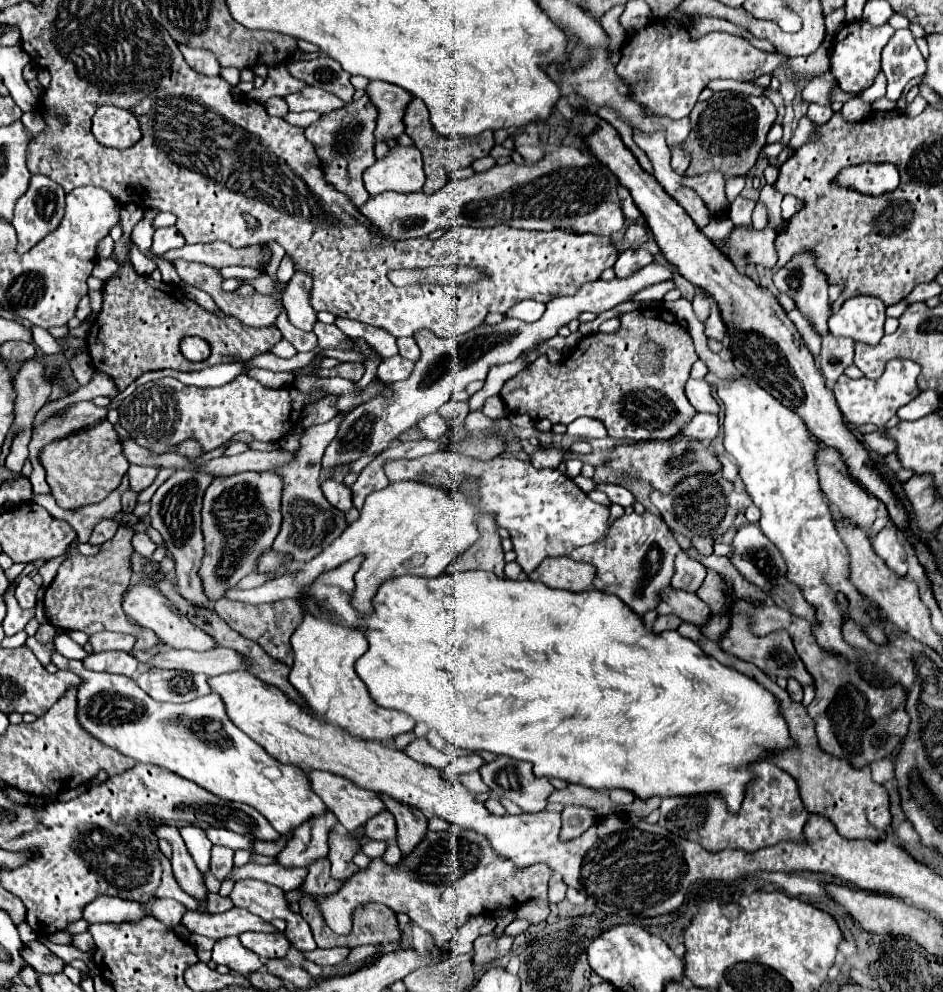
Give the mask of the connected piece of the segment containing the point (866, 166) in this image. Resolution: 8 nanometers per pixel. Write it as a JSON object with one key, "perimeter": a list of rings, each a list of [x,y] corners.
{"perimeter":[[[862,163],[842,169],[834,183],[864,195],[882,195],[898,185],[898,169],[892,163]]]}

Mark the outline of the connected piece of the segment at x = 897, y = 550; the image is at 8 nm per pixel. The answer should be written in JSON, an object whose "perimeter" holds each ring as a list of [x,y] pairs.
{"perimeter":[[[888,523],[874,539],[872,539],[872,549],[874,553],[898,575],[904,577],[908,571],[908,561],[906,561],[906,551],[904,545],[896,537],[896,527]]]}

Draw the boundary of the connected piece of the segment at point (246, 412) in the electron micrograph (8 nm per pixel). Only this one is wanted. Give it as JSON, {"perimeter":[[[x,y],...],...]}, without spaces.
{"perimeter":[[[238,375],[228,385],[216,389],[188,387],[172,377],[164,377],[138,385],[136,391],[120,403],[118,411],[120,425],[134,437],[134,441],[156,453],[172,451],[176,443],[186,439],[196,439],[204,451],[212,451],[242,431],[250,433],[256,441],[278,441],[294,427],[294,401],[300,401],[302,413],[308,403],[324,397],[326,391],[322,387],[314,387],[308,393],[296,387],[270,389],[248,375]]]}

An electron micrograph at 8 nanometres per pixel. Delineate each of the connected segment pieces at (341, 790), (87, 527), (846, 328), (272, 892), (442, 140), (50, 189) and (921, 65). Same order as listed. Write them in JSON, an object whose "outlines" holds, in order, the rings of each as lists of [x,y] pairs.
{"outlines":[[[[310,771],[306,777],[310,781],[310,789],[314,789],[314,793],[326,803],[326,807],[348,831],[354,831],[384,811],[378,793],[360,789],[352,781],[322,771]]],[[[128,477],[122,479],[120,487],[116,491],[112,491],[102,503],[96,505],[86,505],[86,507],[78,507],[78,509],[62,509],[56,504],[51,494],[34,494],[33,501],[44,507],[56,519],[62,519],[66,523],[72,525],[72,529],[78,533],[78,541],[86,543],[92,527],[102,521],[102,519],[110,519],[114,513],[120,511],[120,493],[128,487]]],[[[858,295],[848,299],[838,313],[832,313],[828,327],[834,337],[850,337],[854,341],[866,343],[866,345],[878,345],[878,341],[884,335],[884,319],[886,319],[886,305],[878,301],[878,297],[868,297],[868,295]]],[[[244,879],[238,881],[228,895],[234,907],[250,909],[250,913],[294,913],[286,901],[286,893],[270,883]]],[[[412,99],[408,103],[406,113],[404,113],[404,125],[406,125],[406,135],[414,141],[414,145],[420,149],[420,153],[424,157],[424,171],[426,171],[424,193],[436,193],[438,189],[442,189],[448,183],[448,177],[452,171],[470,167],[472,161],[486,157],[490,153],[490,149],[494,147],[494,131],[484,131],[476,137],[458,137],[458,139],[450,139],[450,137],[442,137],[442,135],[434,133],[434,127],[428,121],[428,109],[426,109],[424,101],[420,101],[420,99]]],[[[34,175],[30,179],[28,191],[18,199],[14,209],[14,229],[18,233],[18,253],[28,253],[40,239],[44,239],[50,231],[54,231],[64,215],[64,191],[58,183],[50,181],[48,177]]],[[[908,29],[896,31],[888,45],[882,51],[882,71],[886,73],[888,79],[888,89],[886,97],[890,101],[896,101],[904,89],[904,85],[920,77],[922,71],[926,71],[926,63],[922,53],[916,47],[914,35]]]]}

